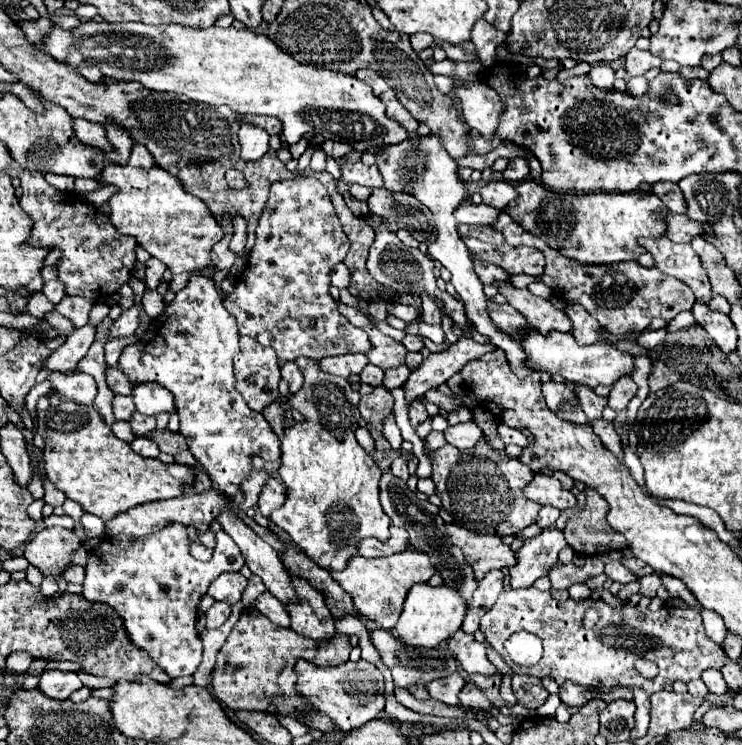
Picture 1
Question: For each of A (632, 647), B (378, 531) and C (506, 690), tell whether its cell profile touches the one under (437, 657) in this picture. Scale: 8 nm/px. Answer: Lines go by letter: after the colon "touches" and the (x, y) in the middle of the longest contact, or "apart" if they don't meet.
A: apart
B: apart
C: apart

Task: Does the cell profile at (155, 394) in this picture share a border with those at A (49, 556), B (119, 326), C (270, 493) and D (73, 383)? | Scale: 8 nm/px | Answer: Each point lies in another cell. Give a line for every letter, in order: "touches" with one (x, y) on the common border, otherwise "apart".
A: apart
B: apart
C: apart
D: apart

